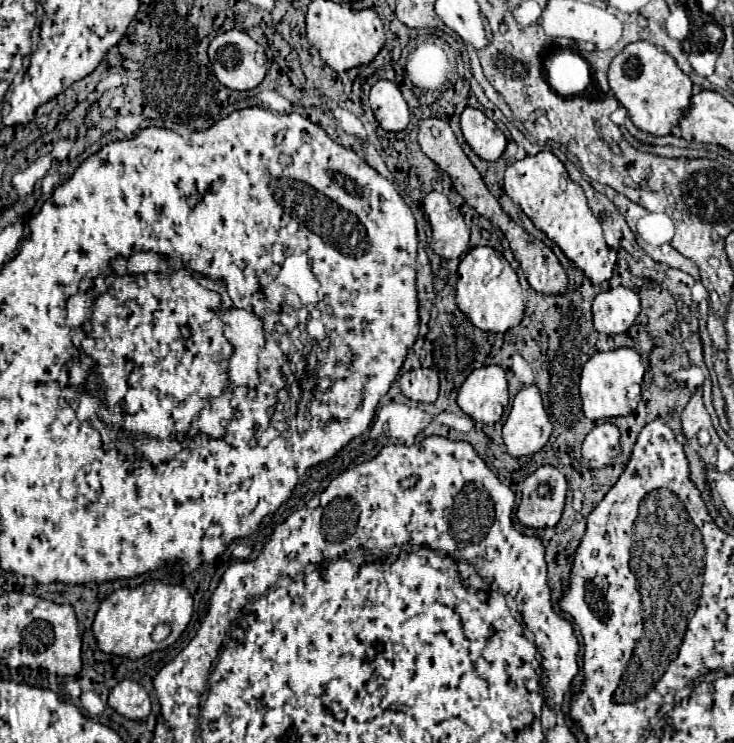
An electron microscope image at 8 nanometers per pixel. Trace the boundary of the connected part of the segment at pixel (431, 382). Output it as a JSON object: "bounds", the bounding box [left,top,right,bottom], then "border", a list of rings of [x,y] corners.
{"bounds":[399,368,439,402],"border":[[[431,368],[409,370],[399,376],[399,388],[403,396],[415,402],[435,402],[439,390],[437,372]]]}

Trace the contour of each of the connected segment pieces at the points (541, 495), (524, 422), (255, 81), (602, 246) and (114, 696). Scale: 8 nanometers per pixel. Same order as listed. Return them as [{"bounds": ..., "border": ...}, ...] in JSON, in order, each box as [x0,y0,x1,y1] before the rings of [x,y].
[{"bounds":[517,466,567,528],"border":[[[541,466],[521,484],[517,518],[531,528],[553,528],[565,506],[567,478],[555,466]]]},{"bounds":[503,386,551,458],"border":[[[525,386],[513,398],[511,412],[503,424],[503,442],[515,458],[539,452],[551,436],[551,420],[543,408],[537,386]]]},{"bounds":[209,30,267,90],"border":[[[229,30],[217,34],[217,38],[209,46],[209,62],[213,66],[217,80],[231,90],[253,90],[263,82],[267,74],[265,50],[241,30]]]},{"bounds":[505,150,613,284],"border":[[[543,150],[535,156],[525,156],[523,160],[507,166],[505,194],[521,206],[535,228],[545,232],[561,248],[561,252],[585,272],[589,280],[593,280],[595,284],[603,284],[613,276],[609,246],[603,240],[601,222],[589,210],[581,186],[577,186],[569,178],[563,162],[553,152]]]},{"bounds":[109,680,151,720],"border":[[[123,680],[111,690],[109,706],[117,714],[131,720],[143,720],[151,712],[151,700],[147,690],[133,680]]]}]

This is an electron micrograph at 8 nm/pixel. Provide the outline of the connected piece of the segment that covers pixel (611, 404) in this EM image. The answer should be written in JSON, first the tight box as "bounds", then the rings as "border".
{"bounds":[581,348,645,420],"border":[[[617,348],[609,352],[595,352],[583,366],[581,372],[581,398],[583,412],[589,420],[627,416],[637,408],[637,398],[629,398],[629,386],[641,384],[645,368],[641,356],[633,348]]]}

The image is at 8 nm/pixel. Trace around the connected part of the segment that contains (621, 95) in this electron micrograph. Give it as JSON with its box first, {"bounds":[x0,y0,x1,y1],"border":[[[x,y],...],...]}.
{"bounds":[609,42,693,136],"border":[[[633,42],[617,54],[609,66],[609,86],[621,106],[627,108],[631,122],[653,136],[667,136],[679,120],[691,110],[693,84],[687,74],[679,70],[673,56],[651,42]]]}

